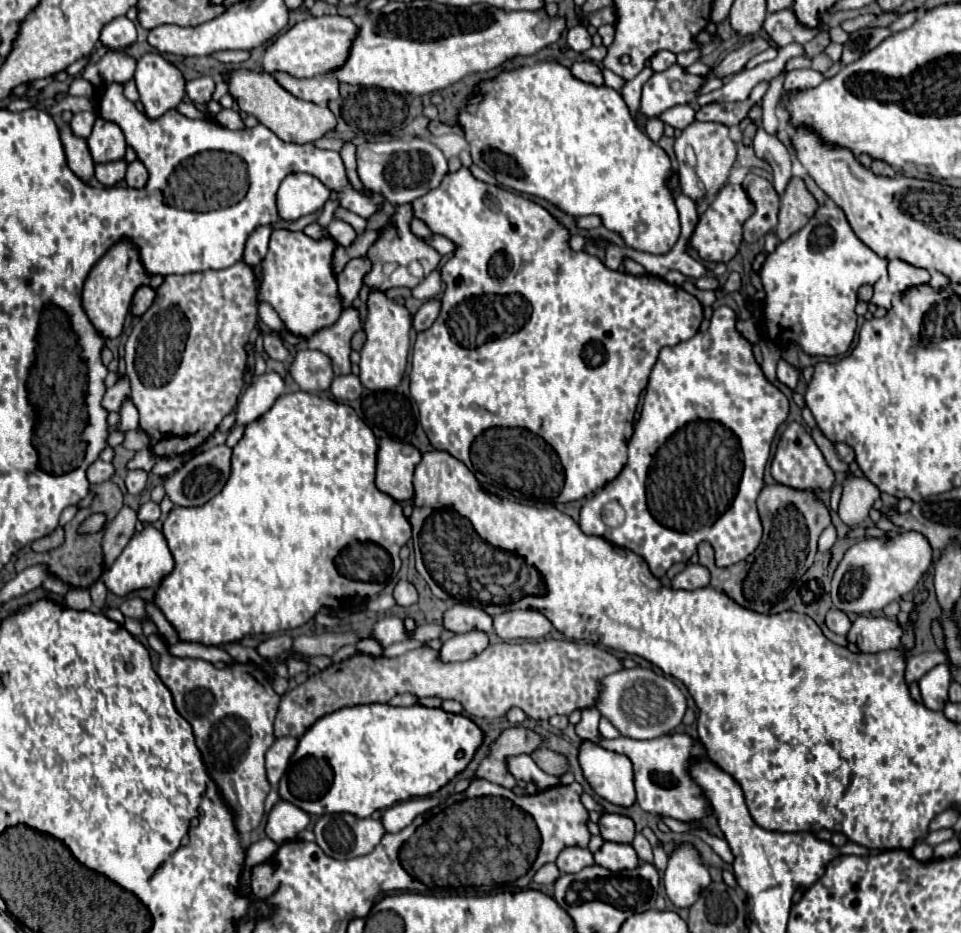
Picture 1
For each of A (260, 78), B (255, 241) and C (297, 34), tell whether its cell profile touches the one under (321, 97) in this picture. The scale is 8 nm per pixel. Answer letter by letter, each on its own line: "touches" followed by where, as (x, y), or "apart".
A: touches (295, 95)
B: apart
C: touches (299, 77)

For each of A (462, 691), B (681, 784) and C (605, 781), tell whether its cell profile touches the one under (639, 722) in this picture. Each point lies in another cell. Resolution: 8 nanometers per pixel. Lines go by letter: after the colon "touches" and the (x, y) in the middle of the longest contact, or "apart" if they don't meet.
A: touches (600, 686)
B: touches (646, 739)
C: apart

